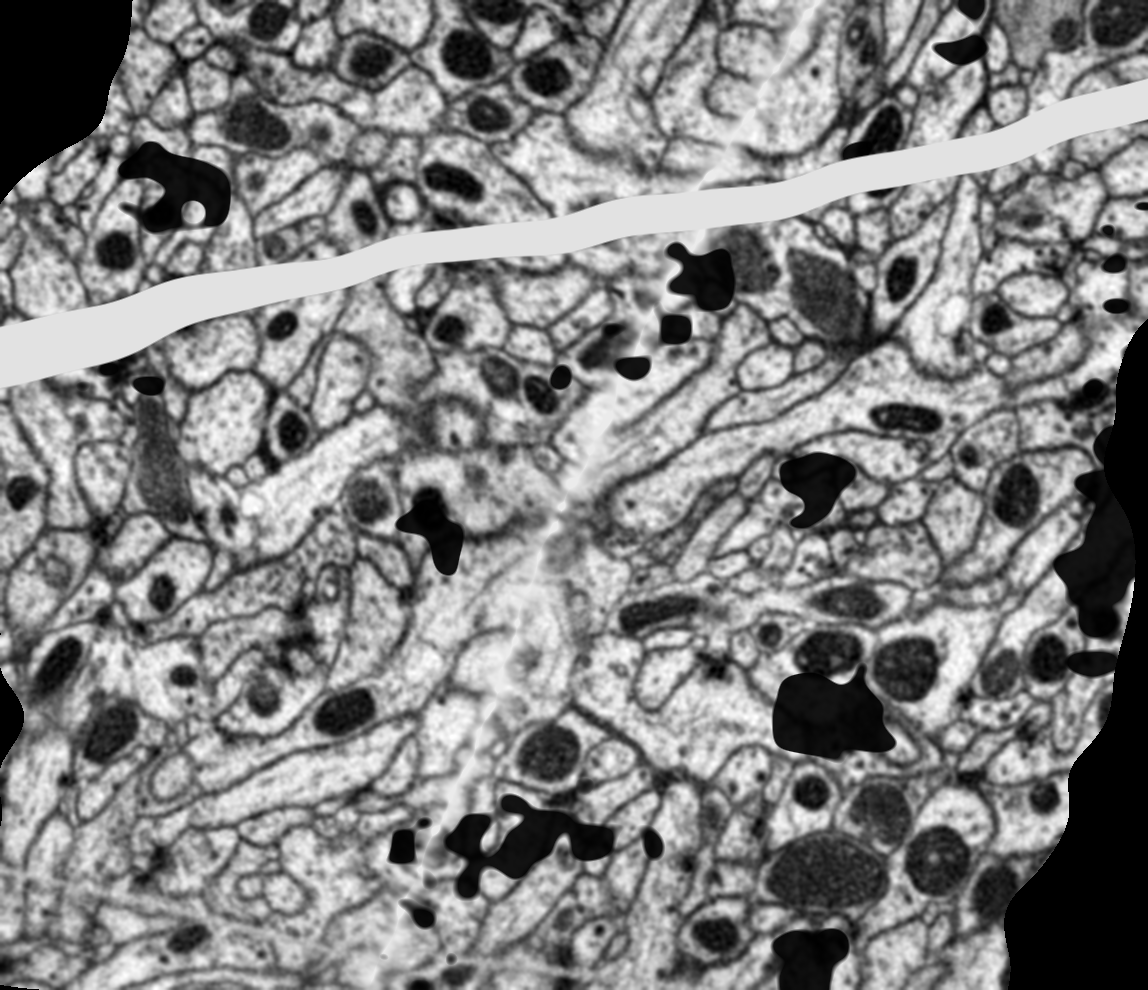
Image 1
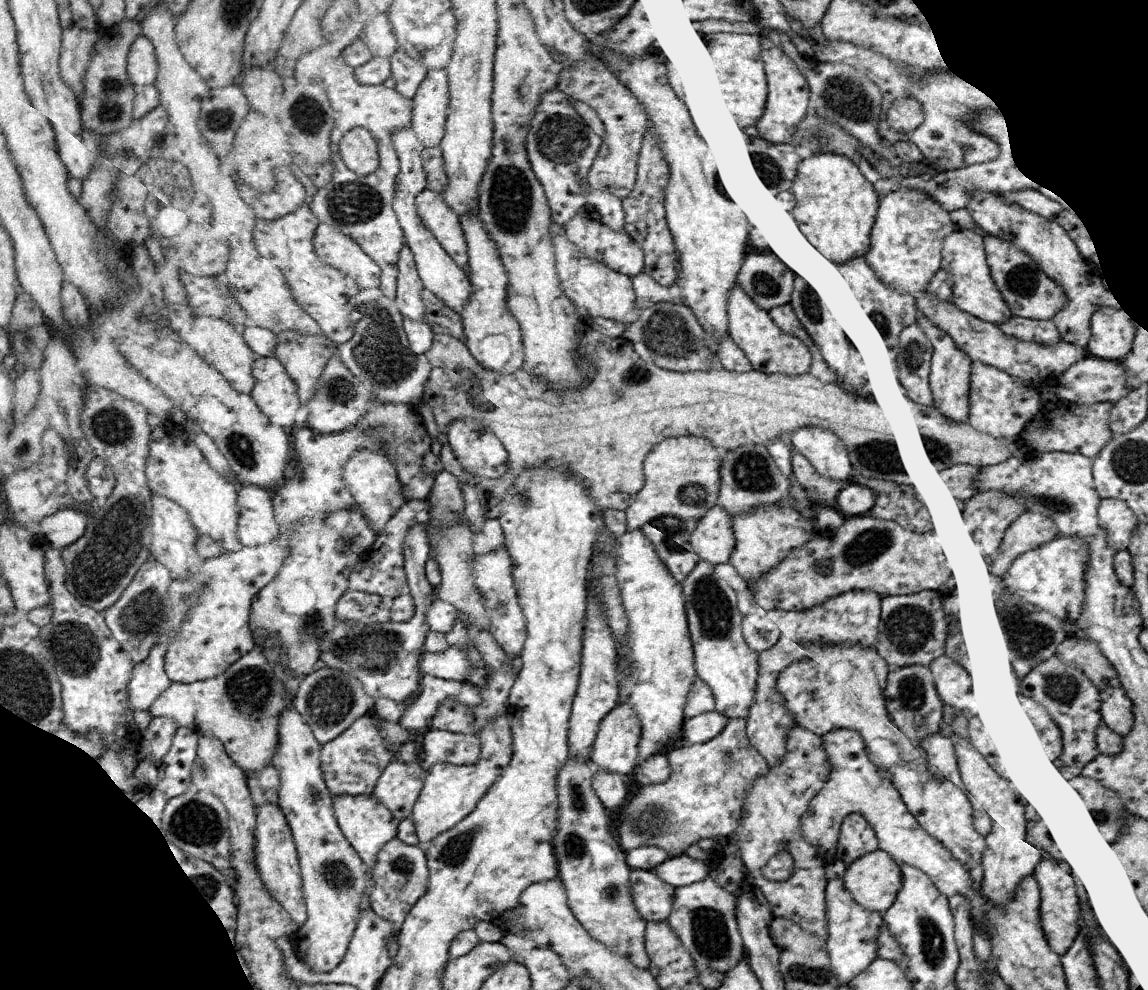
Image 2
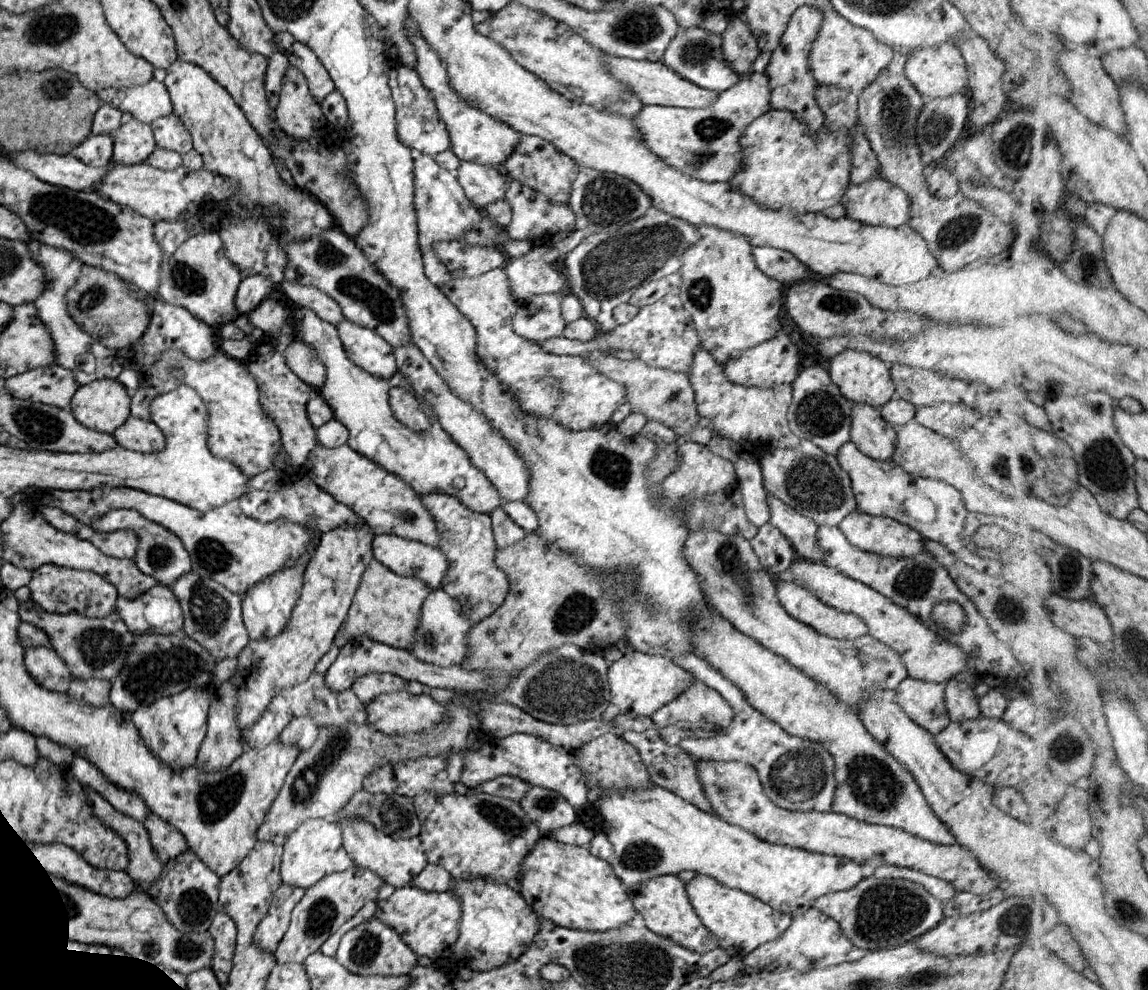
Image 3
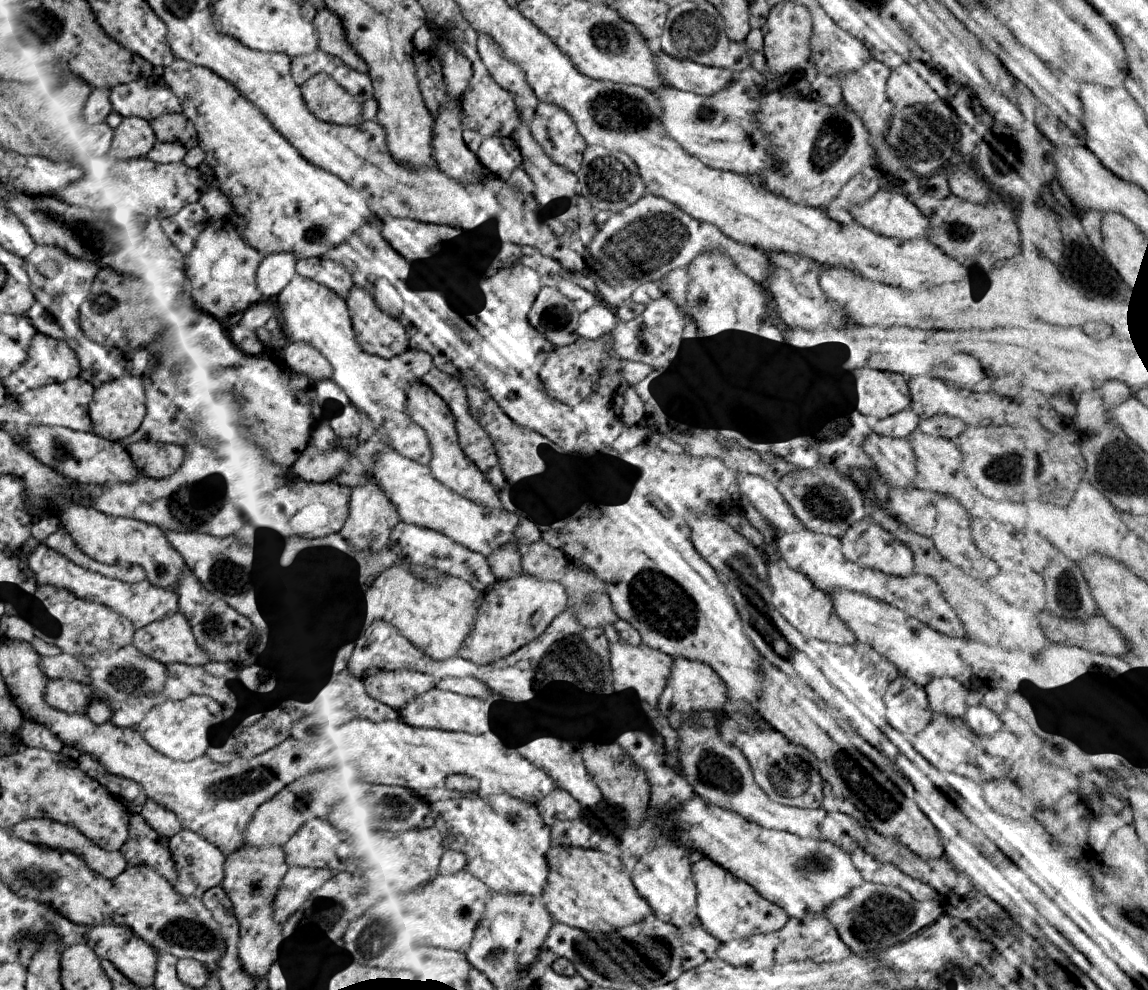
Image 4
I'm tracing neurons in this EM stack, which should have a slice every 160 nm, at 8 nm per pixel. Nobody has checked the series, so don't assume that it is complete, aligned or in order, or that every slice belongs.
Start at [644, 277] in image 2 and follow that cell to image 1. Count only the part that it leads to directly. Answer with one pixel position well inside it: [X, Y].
[393, 563]

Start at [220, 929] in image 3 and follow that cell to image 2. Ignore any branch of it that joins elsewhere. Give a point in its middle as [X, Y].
[1134, 409]

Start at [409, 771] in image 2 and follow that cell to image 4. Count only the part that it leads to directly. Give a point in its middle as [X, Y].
[499, 157]

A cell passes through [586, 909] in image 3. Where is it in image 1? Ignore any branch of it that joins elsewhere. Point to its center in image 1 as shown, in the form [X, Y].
[225, 423]

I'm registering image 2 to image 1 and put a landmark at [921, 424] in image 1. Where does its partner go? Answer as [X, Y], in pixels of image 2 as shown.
[460, 841]

